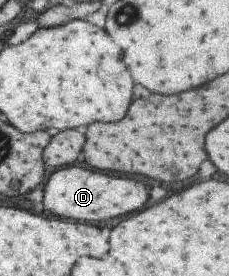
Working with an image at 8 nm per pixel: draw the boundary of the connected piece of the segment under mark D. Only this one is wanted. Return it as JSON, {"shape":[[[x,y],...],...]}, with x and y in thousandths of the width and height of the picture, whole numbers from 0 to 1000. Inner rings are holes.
{"shape":[[[284,598],[214,634],[183,692],[188,750],[214,772],[362,808],[441,808],[624,757],[651,678],[581,641],[511,641],[441,620]]]}

